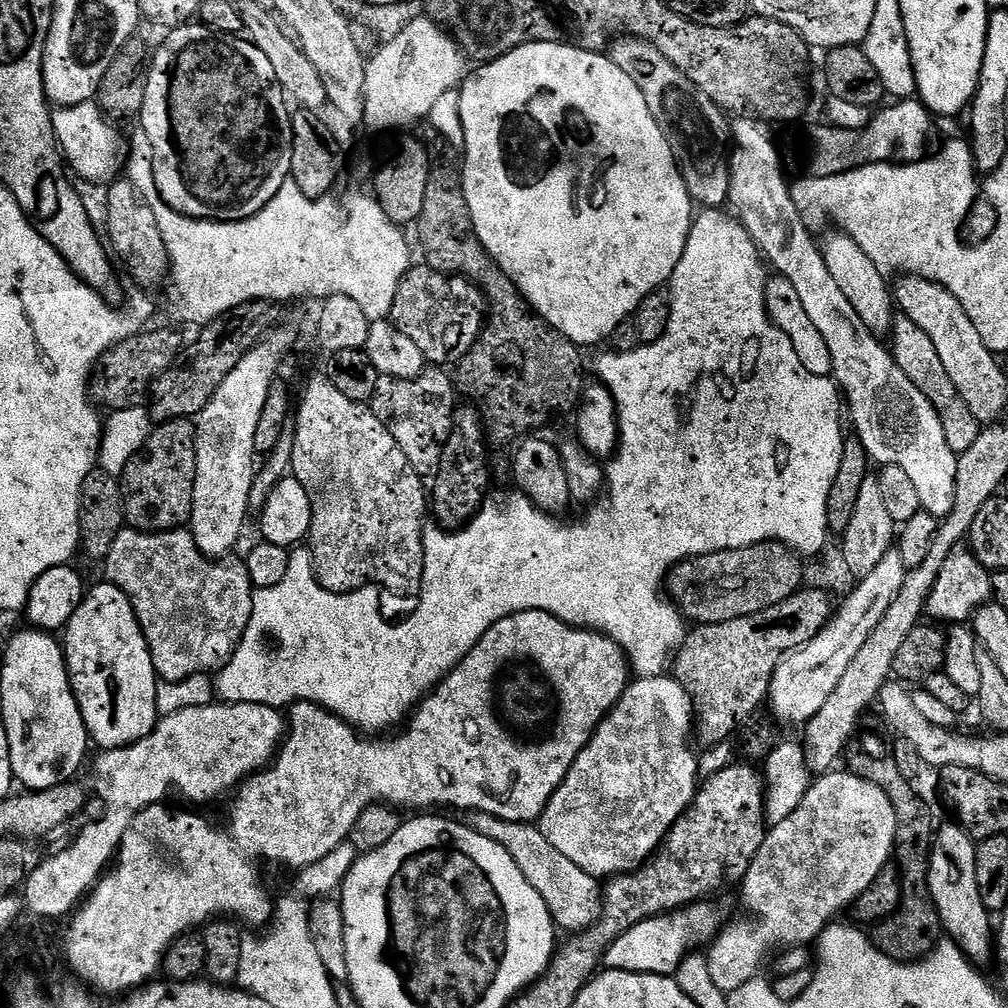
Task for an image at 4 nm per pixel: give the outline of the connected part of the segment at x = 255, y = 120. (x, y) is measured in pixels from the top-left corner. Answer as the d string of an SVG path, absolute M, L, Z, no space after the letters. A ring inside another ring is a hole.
M199 22L183 24L180 28L171 29L165 36L168 37L161 42L160 49L158 49L157 52L155 49L154 55L151 57L150 67L147 69L146 79L143 81L144 105L142 106L138 117L139 127L143 129L146 136L150 138L150 143L153 146L153 182L156 184L157 195L166 201L175 212L182 214L183 216L188 216L191 220L226 220L235 222L237 220L245 220L254 214L258 214L258 210L262 210L274 198L274 194L278 194L280 187L289 183L292 175L292 118L290 115L290 108L287 108L287 106L284 105L284 103L286 103L284 89L281 88L278 78L274 74L274 66L270 66L270 61L266 59L266 54L262 54L262 50L258 50L258 46L254 46L251 40L241 38L236 34L213 32L211 28L205 28L204 25Z

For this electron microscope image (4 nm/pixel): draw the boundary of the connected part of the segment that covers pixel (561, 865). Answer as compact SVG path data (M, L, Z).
M468 812L466 823L478 834L490 838L490 842L498 842L514 858L518 870L522 870L522 878L538 890L542 902L552 915L552 923L557 929L575 934L589 928L600 919L602 907L602 892L598 887L597 877L586 874L582 866L574 866L570 858L564 857L559 850L554 850L550 842L546 842L546 834L542 834L535 823L523 824L522 822L506 822L494 814L485 812Z

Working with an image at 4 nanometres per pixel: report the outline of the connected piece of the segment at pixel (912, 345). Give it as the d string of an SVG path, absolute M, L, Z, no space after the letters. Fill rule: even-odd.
M900 314L893 319L892 331L890 333L890 351L892 357L896 359L896 364L922 390L926 402L934 406L938 418L942 422L942 434L946 434L946 442L950 450L962 453L974 446L974 438L978 438L982 424L974 414L970 414L970 406L962 402L962 394L954 390L954 382L950 382L950 374L946 374L941 360L938 359L938 350L934 350L934 342L924 333L919 326L914 326L914 322L909 316Z

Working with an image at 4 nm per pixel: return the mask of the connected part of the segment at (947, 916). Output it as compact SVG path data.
M951 823L935 829L932 857L928 863L928 889L932 904L940 915L943 935L958 945L965 958L977 966L984 966L994 956L994 920L982 902L982 894L978 894L978 878L974 878L976 844L973 837L969 833L968 837L959 823Z

